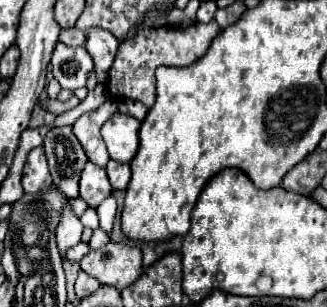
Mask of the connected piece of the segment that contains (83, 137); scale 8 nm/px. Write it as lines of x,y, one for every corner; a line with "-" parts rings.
101,105
96,110
79,116
77,122
73,124
73,132
77,140
81,142
87,158
97,166
105,166
109,162
109,154
107,154
107,148
103,144
99,130
105,124
105,120
108,120
109,116
117,110
118,105

